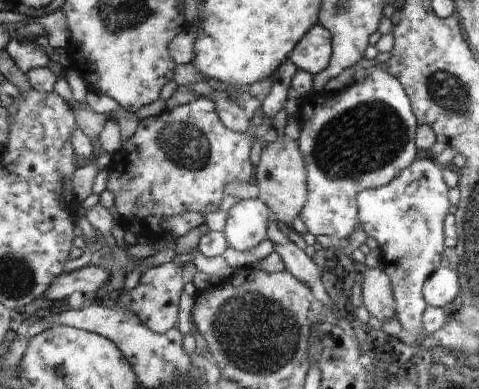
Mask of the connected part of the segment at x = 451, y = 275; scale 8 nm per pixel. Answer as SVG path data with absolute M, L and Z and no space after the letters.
M440 266L423 284L422 295L427 306L444 308L445 305L454 301L459 293L457 283L457 271Z

